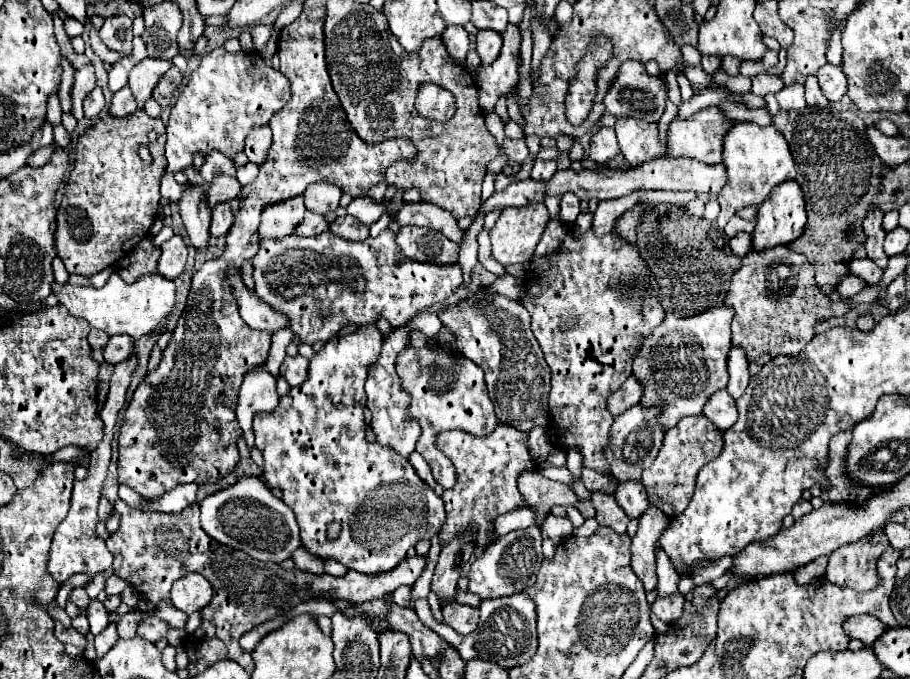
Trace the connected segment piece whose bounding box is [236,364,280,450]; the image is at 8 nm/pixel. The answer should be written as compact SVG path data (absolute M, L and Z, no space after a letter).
M266 366L252 368L242 382L242 388L238 392L238 404L236 404L236 418L240 422L240 428L244 430L248 450L254 448L254 434L252 434L252 418L256 412L272 412L278 404L276 394L276 378L266 370Z

